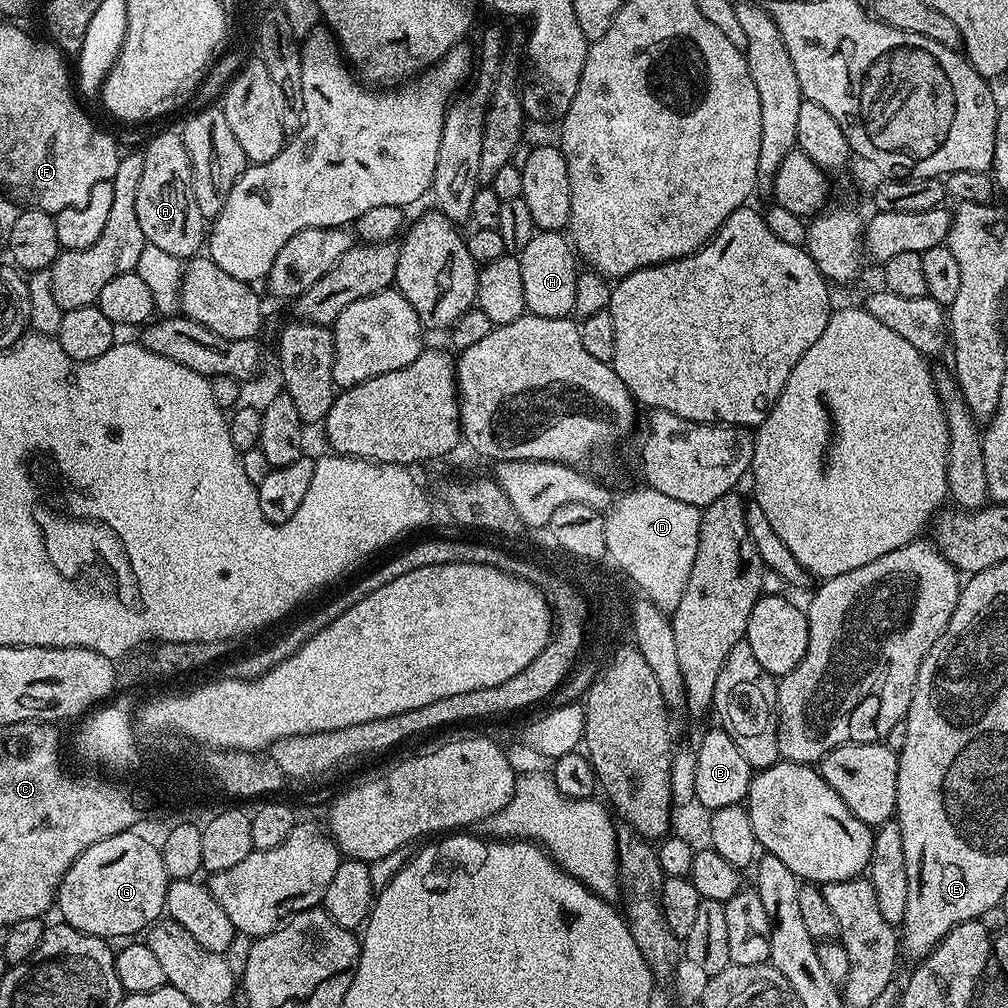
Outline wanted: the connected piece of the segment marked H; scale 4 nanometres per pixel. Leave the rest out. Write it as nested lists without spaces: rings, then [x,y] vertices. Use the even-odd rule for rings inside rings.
[[[537,231],[518,254],[522,266],[522,284],[526,310],[538,317],[569,317],[574,310],[574,295],[580,270],[571,241],[561,232]]]

